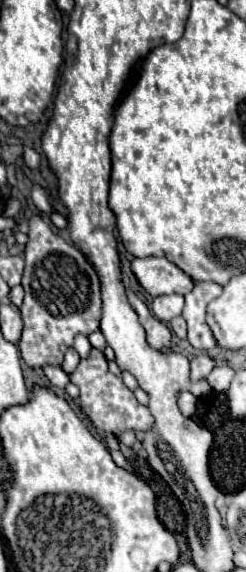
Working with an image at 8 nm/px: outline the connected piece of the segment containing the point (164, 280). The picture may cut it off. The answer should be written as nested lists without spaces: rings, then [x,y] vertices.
[[[145,257],[145,259],[133,259],[131,269],[141,283],[141,287],[151,295],[169,295],[179,293],[185,295],[189,289],[193,289],[191,277],[187,277],[177,265],[167,261],[165,257]]]

